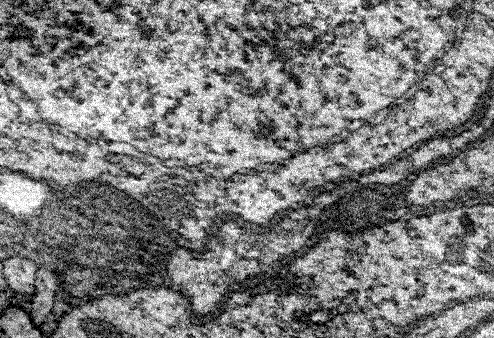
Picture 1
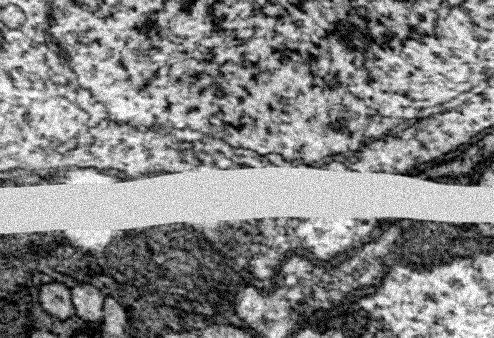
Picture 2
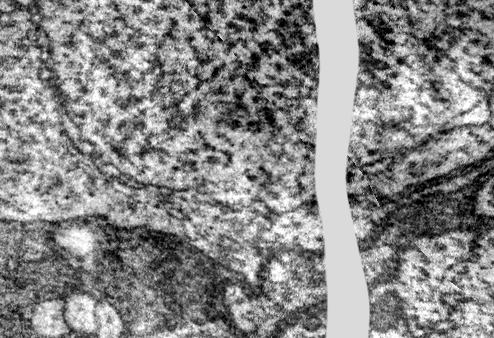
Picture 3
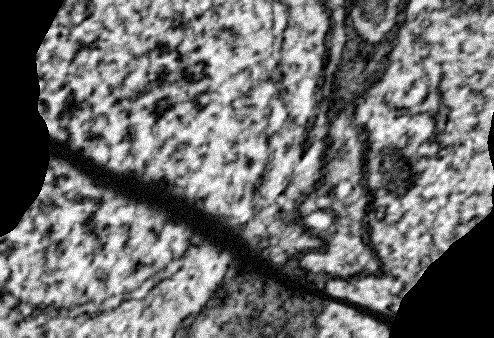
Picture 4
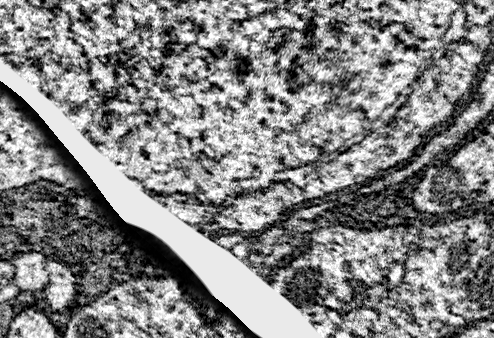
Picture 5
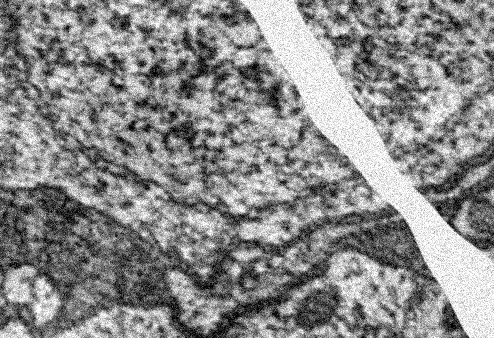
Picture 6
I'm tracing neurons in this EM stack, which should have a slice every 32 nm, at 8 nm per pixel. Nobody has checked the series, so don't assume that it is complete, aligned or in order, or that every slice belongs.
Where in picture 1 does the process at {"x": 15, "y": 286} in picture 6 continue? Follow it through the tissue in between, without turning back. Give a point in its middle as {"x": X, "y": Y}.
{"x": 20, "y": 273}

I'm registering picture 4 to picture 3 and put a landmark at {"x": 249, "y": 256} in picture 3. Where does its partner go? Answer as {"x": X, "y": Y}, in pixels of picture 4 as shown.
{"x": 290, "y": 237}

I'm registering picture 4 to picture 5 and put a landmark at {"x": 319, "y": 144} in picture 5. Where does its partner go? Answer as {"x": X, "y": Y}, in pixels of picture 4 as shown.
{"x": 261, "y": 78}

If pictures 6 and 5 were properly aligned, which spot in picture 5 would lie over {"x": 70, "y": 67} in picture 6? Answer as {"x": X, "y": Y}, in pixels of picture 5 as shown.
{"x": 36, "y": 69}

